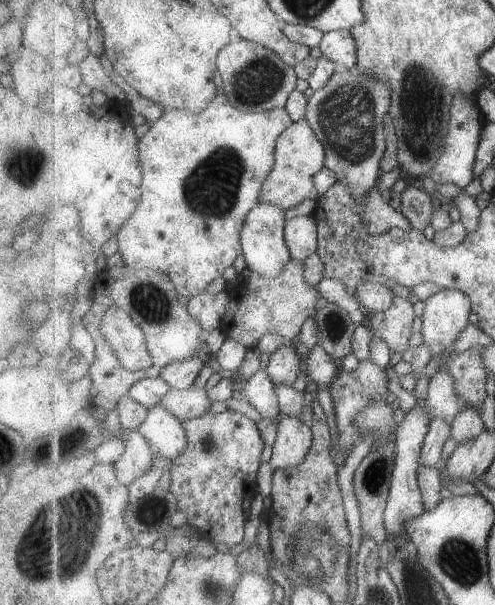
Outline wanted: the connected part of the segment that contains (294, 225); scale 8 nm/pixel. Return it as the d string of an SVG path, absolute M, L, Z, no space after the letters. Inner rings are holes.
M299 216L288 221L286 239L294 259L305 261L320 249L320 231L314 217Z

